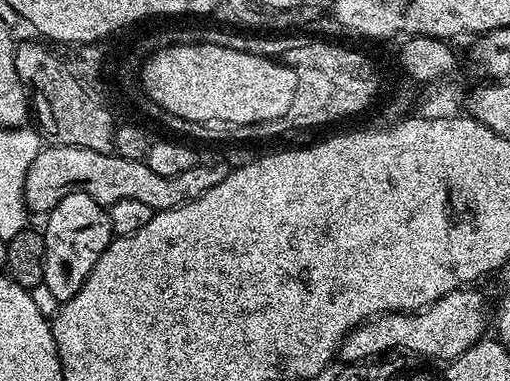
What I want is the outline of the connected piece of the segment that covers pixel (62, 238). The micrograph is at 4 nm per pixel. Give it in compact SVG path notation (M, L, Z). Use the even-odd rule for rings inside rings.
M67 193L46 214L47 226L42 226L45 243L43 260L43 284L53 291L59 303L67 301L85 283L93 271L97 259L107 249L113 239L111 215L104 206L97 204L84 193Z

